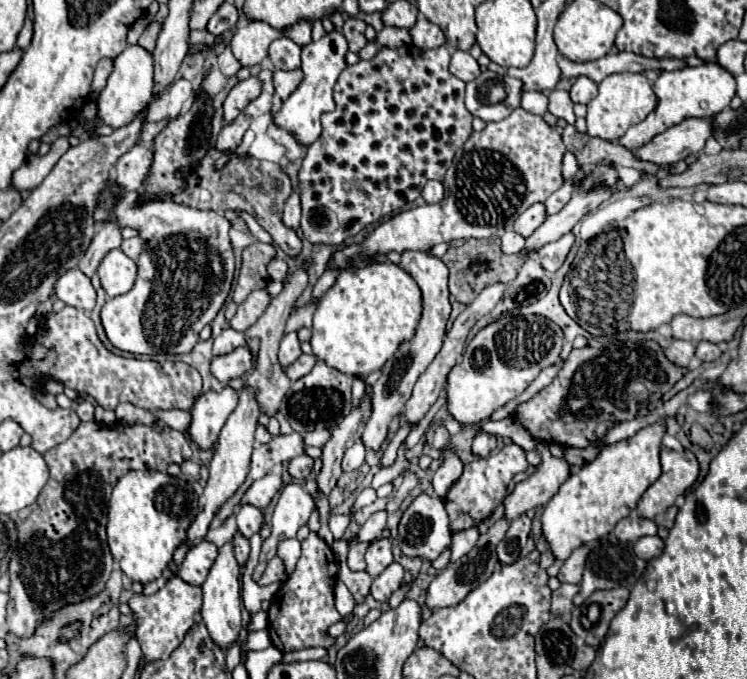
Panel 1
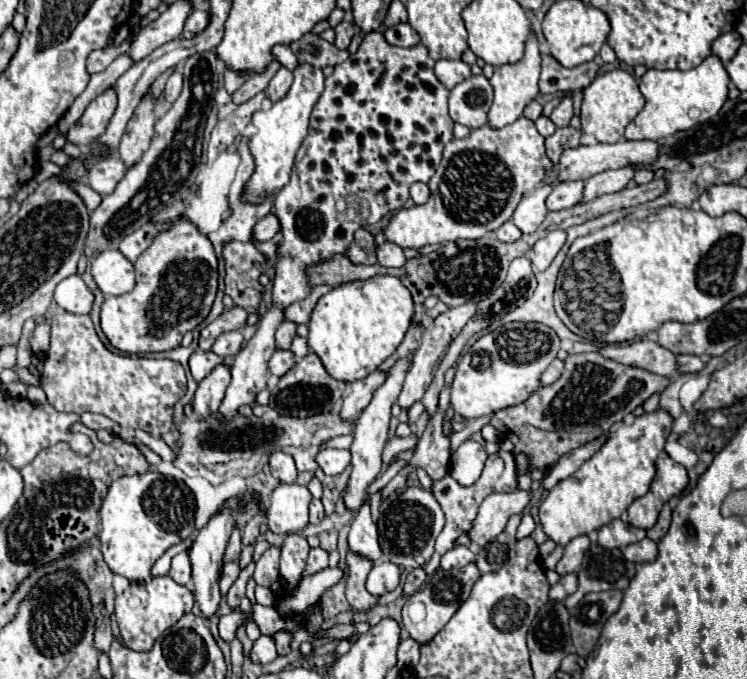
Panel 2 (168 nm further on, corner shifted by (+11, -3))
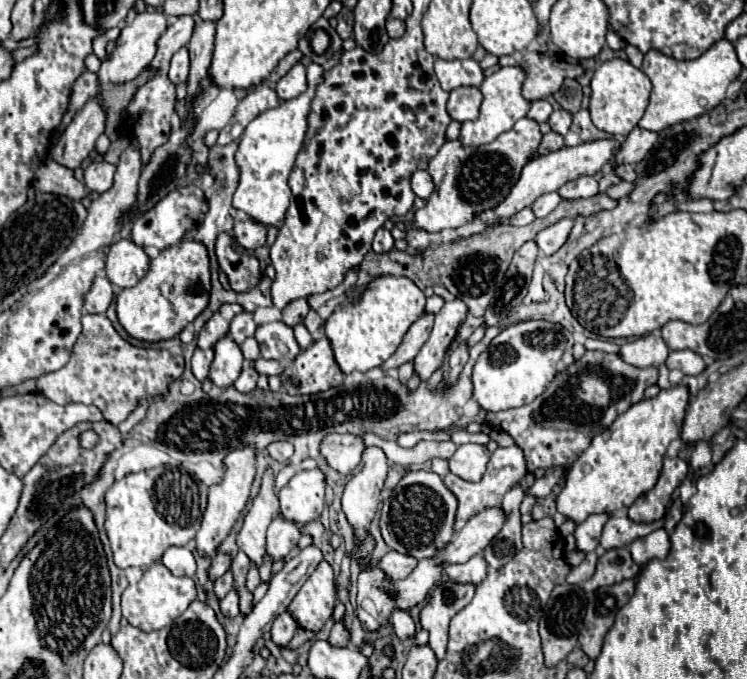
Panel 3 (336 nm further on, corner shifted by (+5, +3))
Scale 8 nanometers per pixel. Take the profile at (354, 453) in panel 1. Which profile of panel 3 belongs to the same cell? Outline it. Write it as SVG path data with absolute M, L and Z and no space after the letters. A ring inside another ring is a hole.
M328 434L320 442L322 458L340 474L348 474L362 464L366 444L356 434Z

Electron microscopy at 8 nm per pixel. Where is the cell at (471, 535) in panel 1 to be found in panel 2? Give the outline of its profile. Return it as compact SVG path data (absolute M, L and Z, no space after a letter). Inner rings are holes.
M454 544L444 556L442 556L442 568L462 568L464 564L470 564L474 560L474 554L470 548Z

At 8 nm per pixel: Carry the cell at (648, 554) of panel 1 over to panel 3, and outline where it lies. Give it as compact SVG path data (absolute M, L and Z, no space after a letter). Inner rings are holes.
M664 528L654 530L652 534L648 534L644 538L638 538L636 542L630 544L632 560L638 566L644 566L646 562L650 562L654 558L662 560L662 558L666 558L668 552L670 552L670 538L668 538L668 532Z

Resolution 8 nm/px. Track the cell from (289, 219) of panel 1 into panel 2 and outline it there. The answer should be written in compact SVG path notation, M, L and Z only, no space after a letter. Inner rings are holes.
M272 210L268 216L264 216L256 228L254 228L254 240L270 240L274 238L274 234L280 232L280 220L276 216L276 212Z

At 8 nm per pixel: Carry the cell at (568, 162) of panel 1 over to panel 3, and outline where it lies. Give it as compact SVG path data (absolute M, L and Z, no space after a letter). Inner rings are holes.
M550 192L550 194L540 196L540 198L532 204L532 210L534 210L534 214L536 214L538 218L542 218L542 216L548 216L560 202L562 202L562 196L560 196L558 192Z

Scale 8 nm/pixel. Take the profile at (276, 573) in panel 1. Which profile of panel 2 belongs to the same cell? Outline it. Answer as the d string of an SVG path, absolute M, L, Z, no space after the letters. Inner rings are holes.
M272 546L262 554L254 570L254 580L258 586L270 588L278 580L278 560L280 560L280 550L276 546Z

